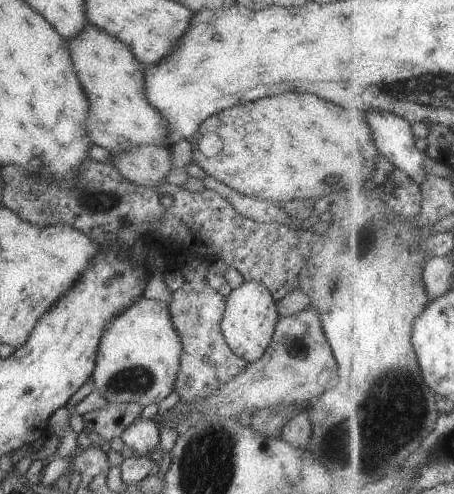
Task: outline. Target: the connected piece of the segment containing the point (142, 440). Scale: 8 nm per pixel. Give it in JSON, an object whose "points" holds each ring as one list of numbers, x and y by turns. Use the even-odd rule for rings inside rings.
{"points":[[138,417,121,434,122,442,140,456,160,456,160,430,155,419]]}

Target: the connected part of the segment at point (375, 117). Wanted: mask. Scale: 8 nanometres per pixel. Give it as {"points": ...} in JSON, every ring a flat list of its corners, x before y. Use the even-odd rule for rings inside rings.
{"points":[[384,111,370,112,368,120,382,156,388,157,423,186,430,176,424,170,427,154,416,146,413,122,398,113]]}

